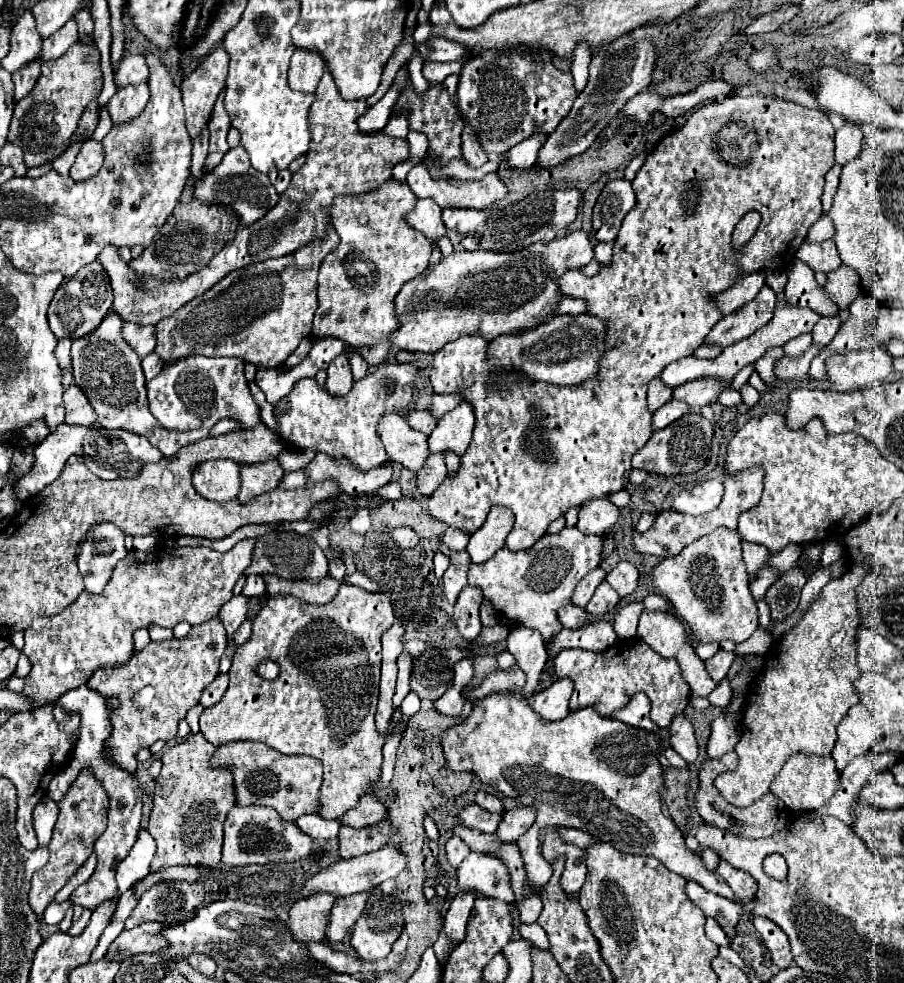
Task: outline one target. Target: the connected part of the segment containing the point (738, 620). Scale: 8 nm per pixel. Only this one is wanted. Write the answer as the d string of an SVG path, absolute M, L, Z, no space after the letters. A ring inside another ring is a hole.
M719 526L685 546L677 556L661 560L653 572L657 592L673 604L701 644L715 640L733 640L739 644L759 626L755 598L749 590L749 578L741 558L741 542L737 530Z

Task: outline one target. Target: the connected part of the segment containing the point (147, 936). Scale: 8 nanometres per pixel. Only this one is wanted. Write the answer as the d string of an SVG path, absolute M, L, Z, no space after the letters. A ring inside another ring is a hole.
M143 922L135 926L133 930L123 930L117 940L109 946L105 960L109 962L121 962L129 956L149 952L149 950L159 950L167 946L167 942L159 936L163 924L159 922Z

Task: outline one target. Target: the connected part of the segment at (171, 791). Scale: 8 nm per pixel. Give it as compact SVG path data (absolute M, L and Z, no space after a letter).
M193 734L179 744L167 748L161 756L163 768L155 780L153 810L147 830L157 842L157 854L151 872L167 866L217 866L223 846L223 822L227 812L237 804L233 790L233 774L229 768L211 766L211 758L219 746Z

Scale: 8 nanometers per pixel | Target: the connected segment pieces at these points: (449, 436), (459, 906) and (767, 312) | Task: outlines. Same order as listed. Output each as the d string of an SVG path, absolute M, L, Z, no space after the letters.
M463 400L455 410L447 412L439 420L437 428L431 432L429 436L431 452L453 450L457 456L465 454L471 440L473 426L475 426L475 410L471 402Z
M471 892L469 894L457 894L451 900L451 906L449 906L445 920L443 920L439 940L433 944L433 950L435 950L439 962L447 964L453 948L459 942L463 942L469 914L473 908L473 900L475 900L475 894L471 894Z
M763 286L759 290L759 294L755 296L755 300L749 302L747 306L743 306L743 310L739 314L721 318L711 328L711 332L707 334L703 344L725 348L729 344L735 344L735 342L751 336L755 330L759 330L773 318L775 304L777 304L777 294L769 286Z

